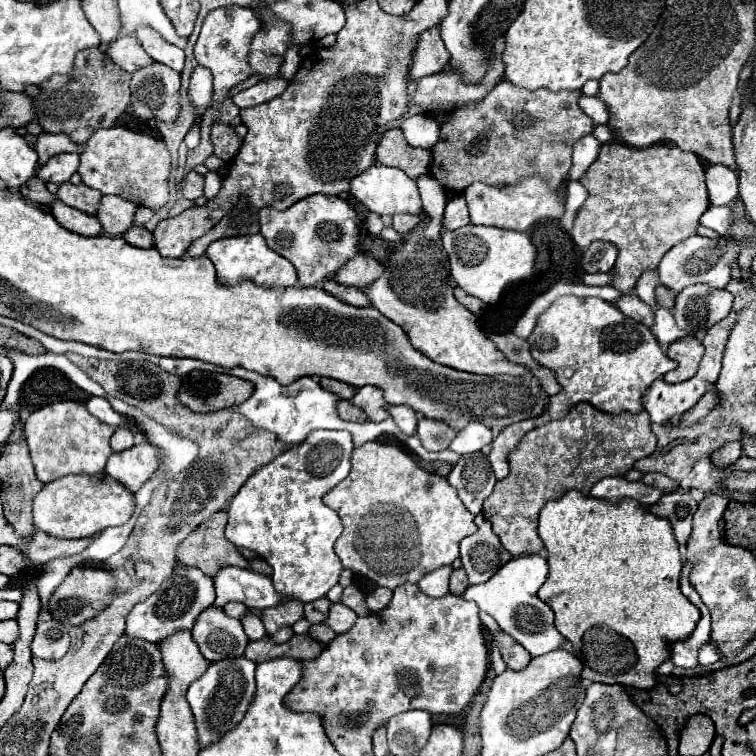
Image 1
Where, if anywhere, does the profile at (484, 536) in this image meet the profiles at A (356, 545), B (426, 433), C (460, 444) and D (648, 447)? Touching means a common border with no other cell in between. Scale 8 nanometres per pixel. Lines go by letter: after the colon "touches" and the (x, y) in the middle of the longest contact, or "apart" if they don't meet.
A: touches (468, 535)
B: apart
C: apart
D: touches (497, 534)

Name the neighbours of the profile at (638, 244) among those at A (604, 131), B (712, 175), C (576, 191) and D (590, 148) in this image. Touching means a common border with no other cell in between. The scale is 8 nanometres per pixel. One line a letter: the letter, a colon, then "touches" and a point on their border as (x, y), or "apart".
A: touches (609, 141)
B: touches (706, 185)
C: touches (582, 205)
D: touches (592, 163)

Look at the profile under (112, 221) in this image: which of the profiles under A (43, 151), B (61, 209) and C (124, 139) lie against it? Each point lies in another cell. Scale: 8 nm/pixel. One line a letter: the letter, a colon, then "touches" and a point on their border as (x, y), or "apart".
A: apart
B: touches (99, 223)
C: touches (122, 197)

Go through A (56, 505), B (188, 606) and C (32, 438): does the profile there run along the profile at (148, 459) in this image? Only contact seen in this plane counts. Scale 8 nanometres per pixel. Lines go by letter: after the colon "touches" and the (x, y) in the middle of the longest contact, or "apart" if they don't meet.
A: touches (119, 482)
B: apart
C: touches (106, 462)

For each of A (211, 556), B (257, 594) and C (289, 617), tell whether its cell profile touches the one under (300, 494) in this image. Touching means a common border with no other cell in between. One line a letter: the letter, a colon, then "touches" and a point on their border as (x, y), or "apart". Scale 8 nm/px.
A: touches (224, 531)
B: touches (276, 589)
C: touches (293, 599)

